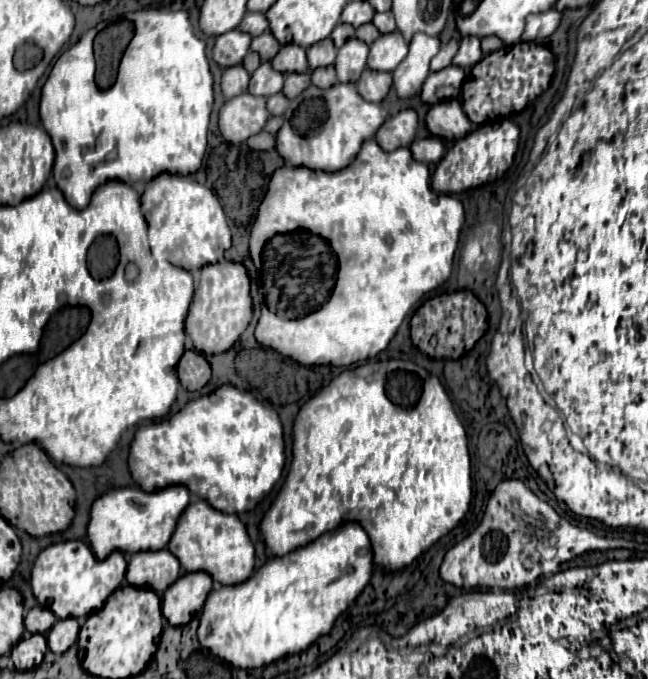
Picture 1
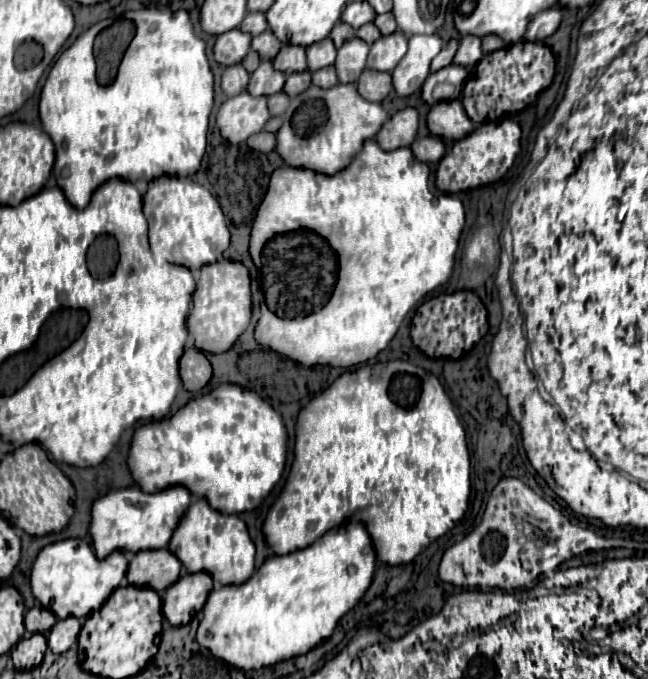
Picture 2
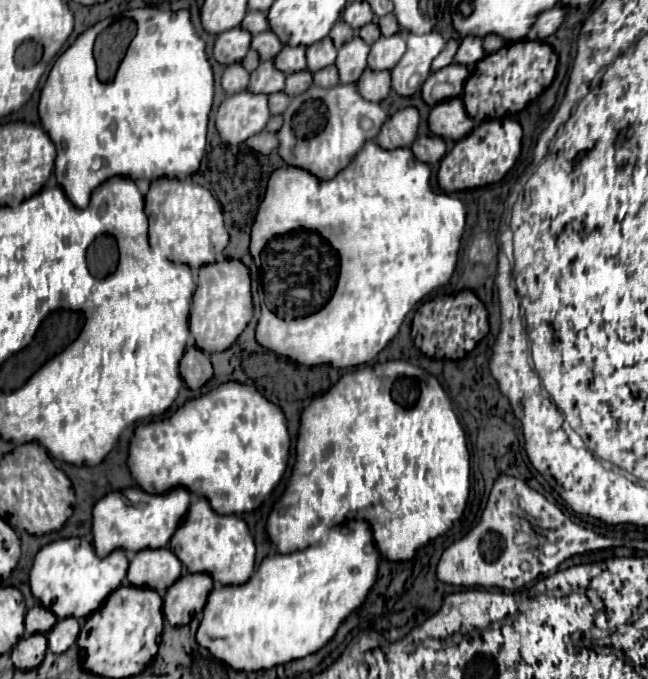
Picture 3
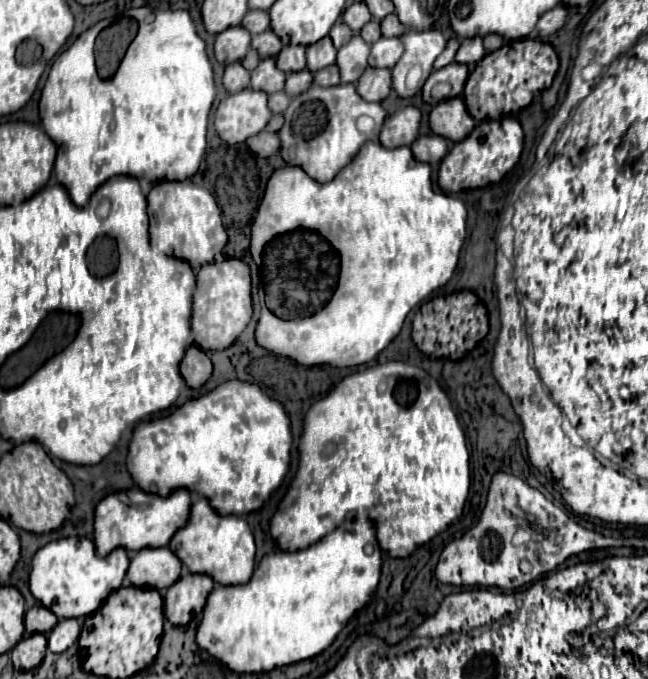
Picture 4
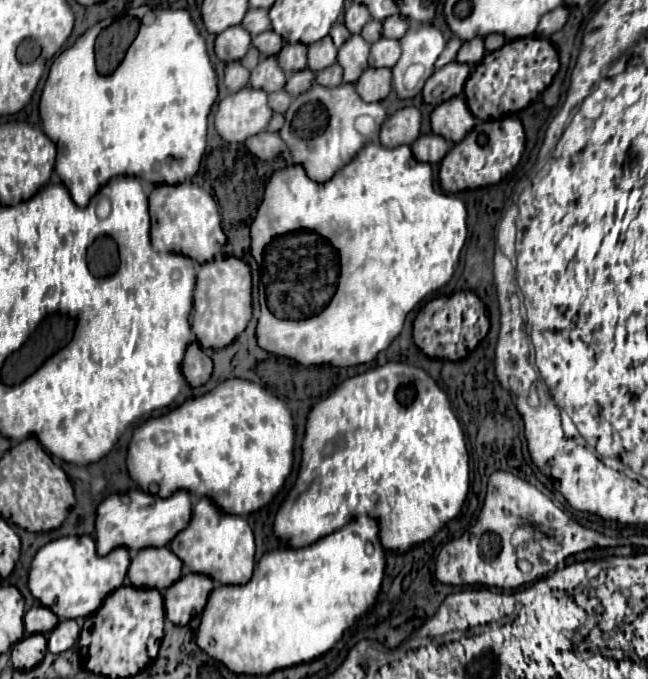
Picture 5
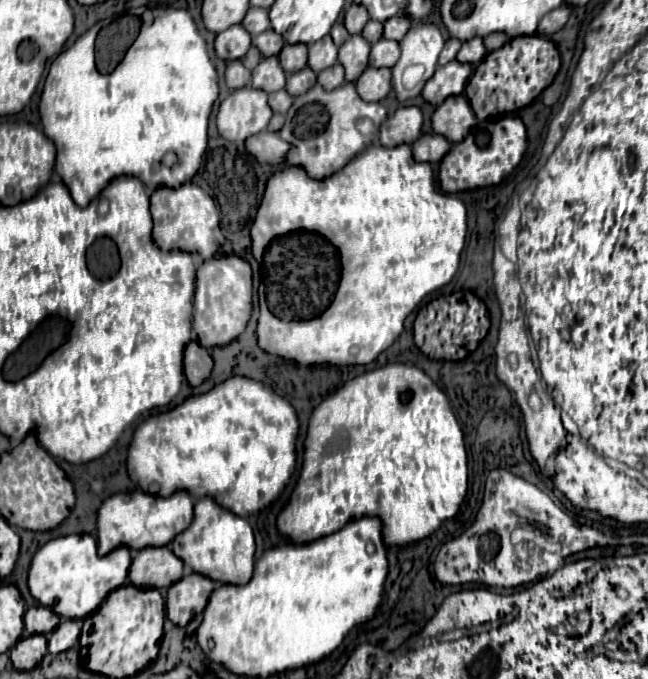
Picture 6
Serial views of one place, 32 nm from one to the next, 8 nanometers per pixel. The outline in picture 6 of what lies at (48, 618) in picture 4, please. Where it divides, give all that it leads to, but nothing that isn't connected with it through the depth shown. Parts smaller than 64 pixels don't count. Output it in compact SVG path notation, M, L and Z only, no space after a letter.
M32 606L24 614L24 626L28 634L50 634L60 624L60 616L46 606Z

